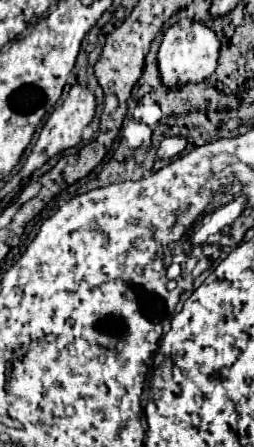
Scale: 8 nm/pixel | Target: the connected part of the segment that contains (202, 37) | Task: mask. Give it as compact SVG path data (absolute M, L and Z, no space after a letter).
M193 21L191 27L183 31L179 25L173 25L171 29L167 29L165 39L157 53L159 79L165 89L179 89L189 83L201 83L209 75L213 75L217 67L217 59L219 59L219 39L209 27Z

